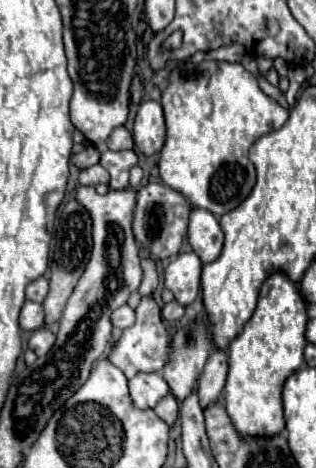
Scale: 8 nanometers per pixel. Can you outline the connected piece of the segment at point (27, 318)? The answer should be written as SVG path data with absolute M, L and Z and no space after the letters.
M25 301L19 315L19 325L23 331L35 331L43 327L43 307L35 301Z

